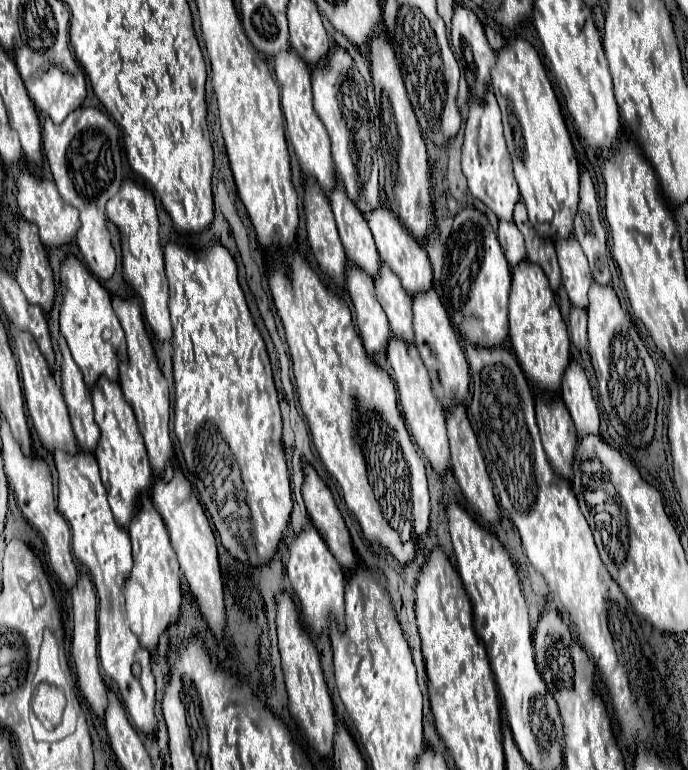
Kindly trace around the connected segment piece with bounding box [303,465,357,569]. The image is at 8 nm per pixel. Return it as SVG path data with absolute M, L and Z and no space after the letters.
M305 465L305 483L303 483L303 499L307 505L307 513L327 543L329 551L337 559L343 569L353 569L357 563L349 531L345 521L335 505L335 499L323 479L311 465Z

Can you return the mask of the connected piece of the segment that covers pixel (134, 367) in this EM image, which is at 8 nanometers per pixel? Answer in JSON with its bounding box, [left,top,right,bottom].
[113,297,173,479]

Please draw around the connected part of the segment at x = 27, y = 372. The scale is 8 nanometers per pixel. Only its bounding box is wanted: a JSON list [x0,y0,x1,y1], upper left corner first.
[15,331,77,455]

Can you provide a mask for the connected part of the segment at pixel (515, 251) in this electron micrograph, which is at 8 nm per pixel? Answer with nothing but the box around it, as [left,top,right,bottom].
[497,221,525,267]

